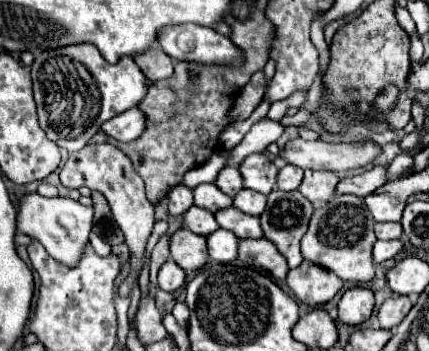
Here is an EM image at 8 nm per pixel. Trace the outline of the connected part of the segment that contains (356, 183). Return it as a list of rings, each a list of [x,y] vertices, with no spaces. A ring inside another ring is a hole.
[[[372,167],[364,175],[354,177],[342,177],[338,181],[336,191],[338,193],[352,193],[358,197],[366,197],[374,193],[378,187],[382,187],[386,181],[386,167]]]

